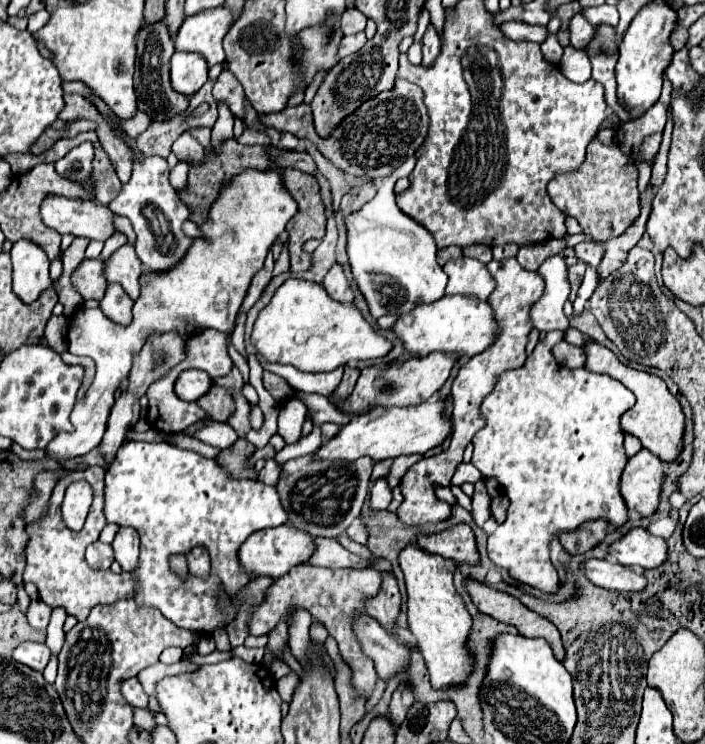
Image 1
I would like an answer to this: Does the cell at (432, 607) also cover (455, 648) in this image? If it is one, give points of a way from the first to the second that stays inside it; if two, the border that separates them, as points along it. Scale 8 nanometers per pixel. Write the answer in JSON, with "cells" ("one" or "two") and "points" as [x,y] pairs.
{"cells":"one","points":[[446,626]]}

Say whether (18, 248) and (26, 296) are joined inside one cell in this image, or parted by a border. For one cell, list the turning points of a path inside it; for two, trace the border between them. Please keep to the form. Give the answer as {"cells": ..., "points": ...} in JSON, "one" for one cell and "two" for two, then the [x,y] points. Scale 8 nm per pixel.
{"cells":"one","points":[[20,272]]}

